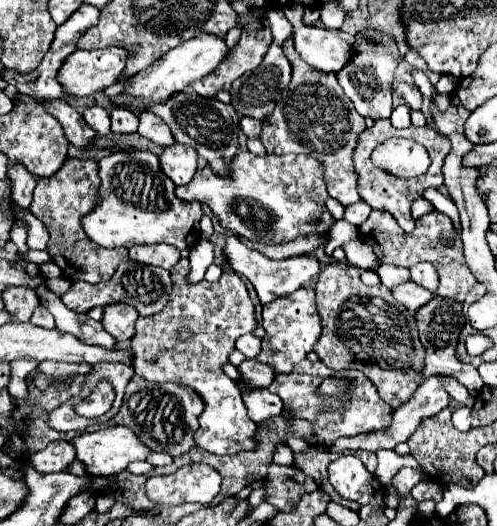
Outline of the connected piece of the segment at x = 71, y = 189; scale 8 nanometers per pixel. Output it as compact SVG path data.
M68 158L54 175L39 180L33 191L31 213L49 231L49 245L45 251L51 255L53 263L63 271L63 277L67 281L87 281L87 283L107 281L115 273L117 265L121 261L129 259L127 249L99 247L83 231L81 219L95 209L95 205L99 201L99 185L101 185L101 179L97 175L95 161Z

